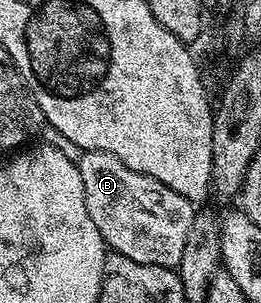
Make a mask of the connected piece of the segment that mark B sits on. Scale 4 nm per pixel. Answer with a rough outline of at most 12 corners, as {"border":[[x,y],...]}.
{"border":[[99,150],[77,162],[113,253],[176,268],[195,203]]}

